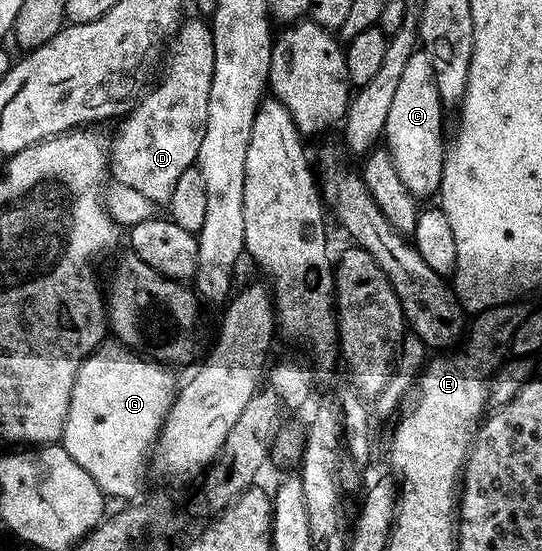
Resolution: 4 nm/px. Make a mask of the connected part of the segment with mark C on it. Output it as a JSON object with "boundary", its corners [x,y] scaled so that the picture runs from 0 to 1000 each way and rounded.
{"boundary":[[[769,91],[740,134],[705,245],[714,276],[725,287],[725,301],[732,301],[732,316],[740,316],[740,330],[747,330],[768,359],[801,358],[810,345],[821,289],[817,203],[821,192],[806,163],[799,113],[792,113],[779,91]]]}

